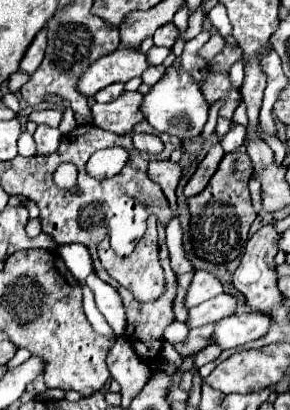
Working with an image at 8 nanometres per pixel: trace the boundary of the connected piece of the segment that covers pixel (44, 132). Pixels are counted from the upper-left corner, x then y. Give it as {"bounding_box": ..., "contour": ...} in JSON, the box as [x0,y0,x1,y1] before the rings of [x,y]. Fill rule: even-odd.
{"bounding_box":[34,125,62,155],"contour":[[[38,125],[36,133],[34,133],[34,141],[38,145],[38,155],[52,155],[60,145],[60,137],[62,137],[62,133],[58,129]]]}

